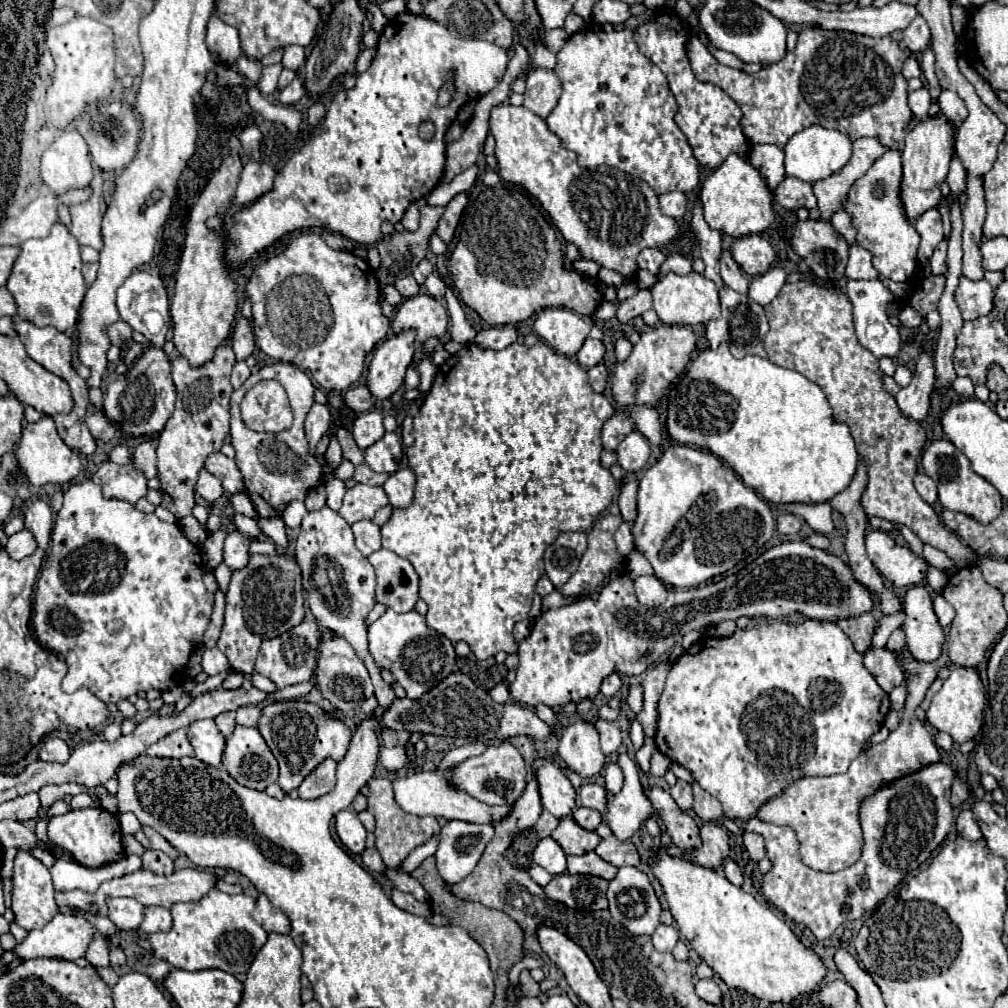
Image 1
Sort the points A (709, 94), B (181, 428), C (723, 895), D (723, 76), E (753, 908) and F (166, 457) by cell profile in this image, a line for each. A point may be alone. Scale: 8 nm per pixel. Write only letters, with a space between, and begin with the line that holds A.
A
B F
C E
D

